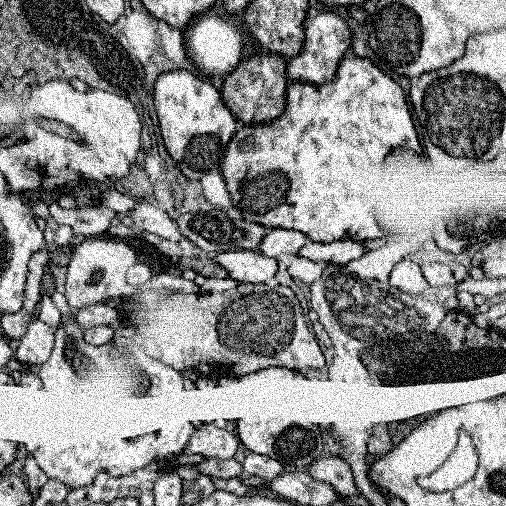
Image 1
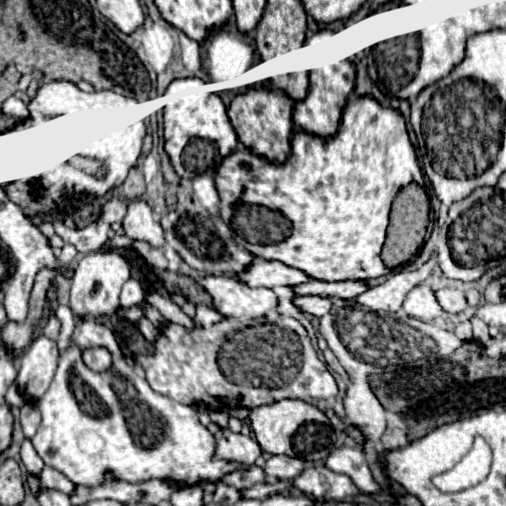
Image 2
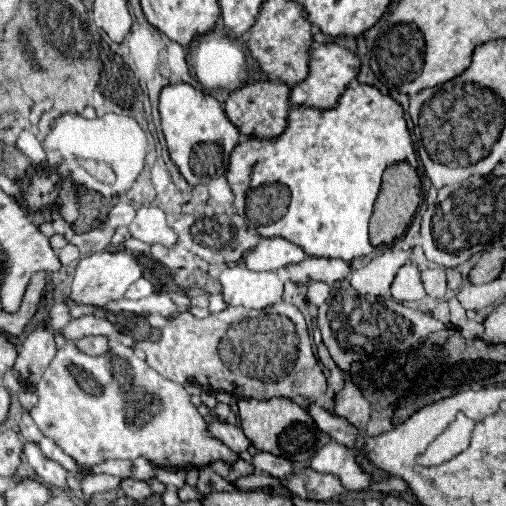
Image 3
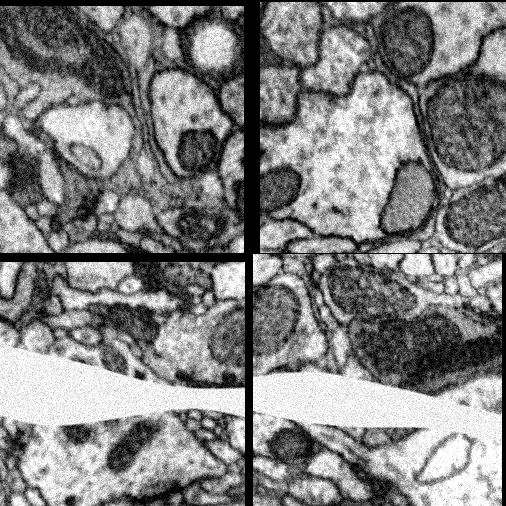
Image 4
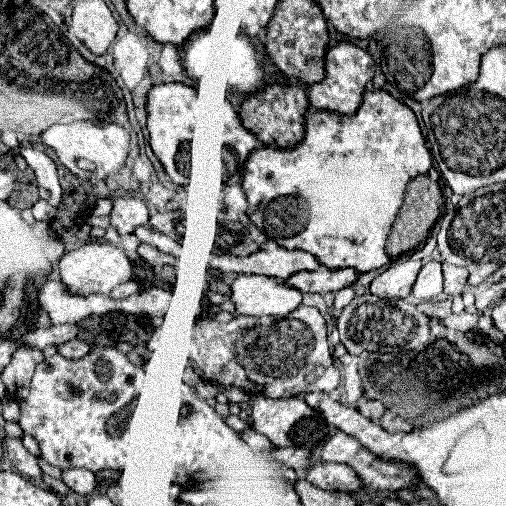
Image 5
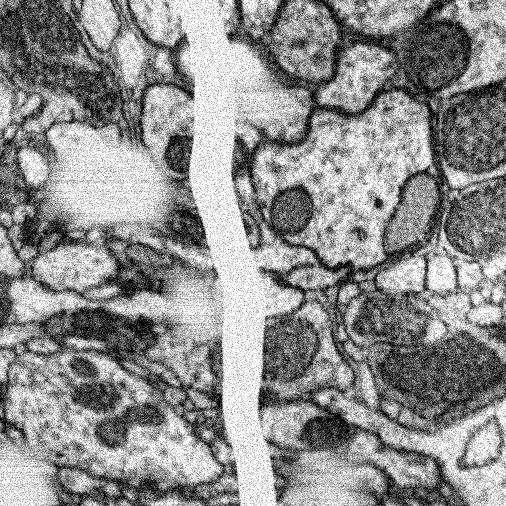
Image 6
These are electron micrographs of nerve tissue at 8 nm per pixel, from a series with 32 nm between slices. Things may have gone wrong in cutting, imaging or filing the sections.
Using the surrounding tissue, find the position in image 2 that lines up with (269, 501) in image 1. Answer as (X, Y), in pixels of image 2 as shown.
(287, 499)

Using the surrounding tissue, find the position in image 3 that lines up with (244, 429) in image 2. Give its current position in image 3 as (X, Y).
(232, 418)

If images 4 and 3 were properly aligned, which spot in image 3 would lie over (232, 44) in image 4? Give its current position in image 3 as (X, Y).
(238, 61)

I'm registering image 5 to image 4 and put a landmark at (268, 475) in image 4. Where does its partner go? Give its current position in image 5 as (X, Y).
(284, 465)

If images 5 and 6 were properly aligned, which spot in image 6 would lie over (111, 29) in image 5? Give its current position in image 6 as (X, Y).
(114, 23)

